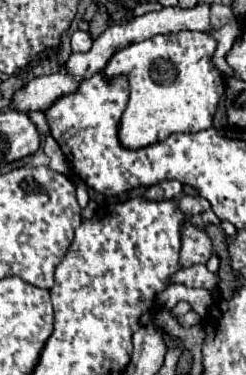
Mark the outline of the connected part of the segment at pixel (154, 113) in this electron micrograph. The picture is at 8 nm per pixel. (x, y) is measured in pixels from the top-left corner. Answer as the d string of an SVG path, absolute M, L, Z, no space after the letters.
M182 31L156 35L114 53L104 69L106 77L126 75L130 83L130 99L118 131L124 147L140 149L172 133L196 133L212 125L226 83L212 61L216 47L218 43L210 33Z

